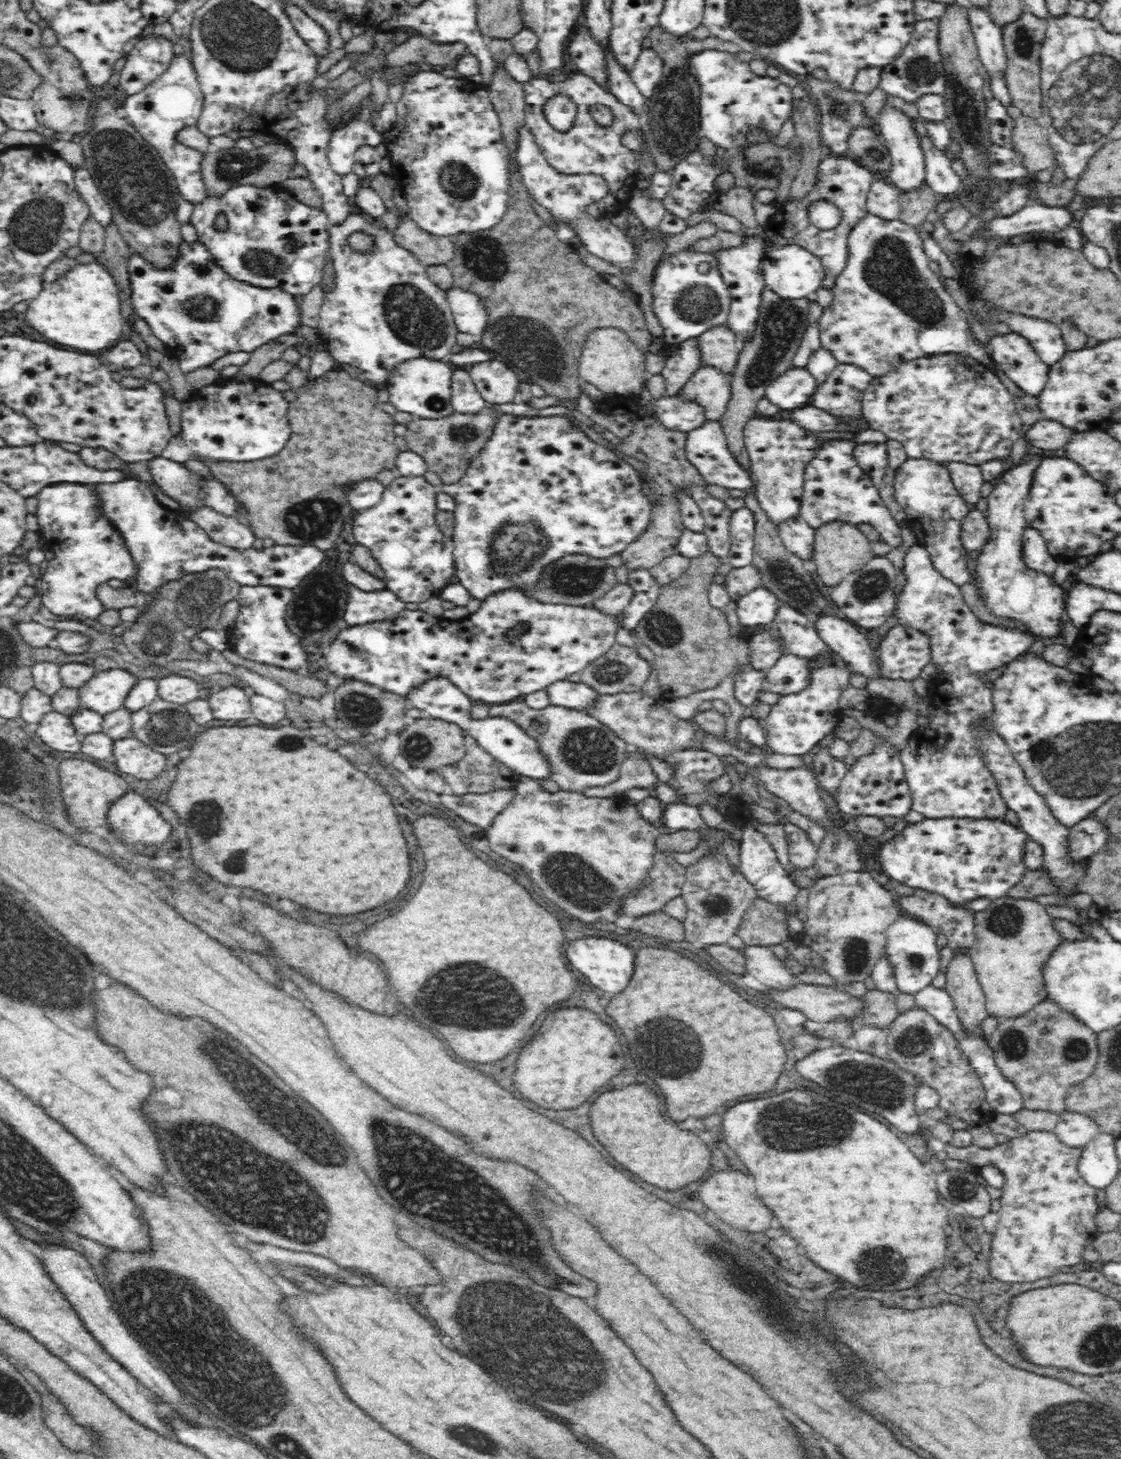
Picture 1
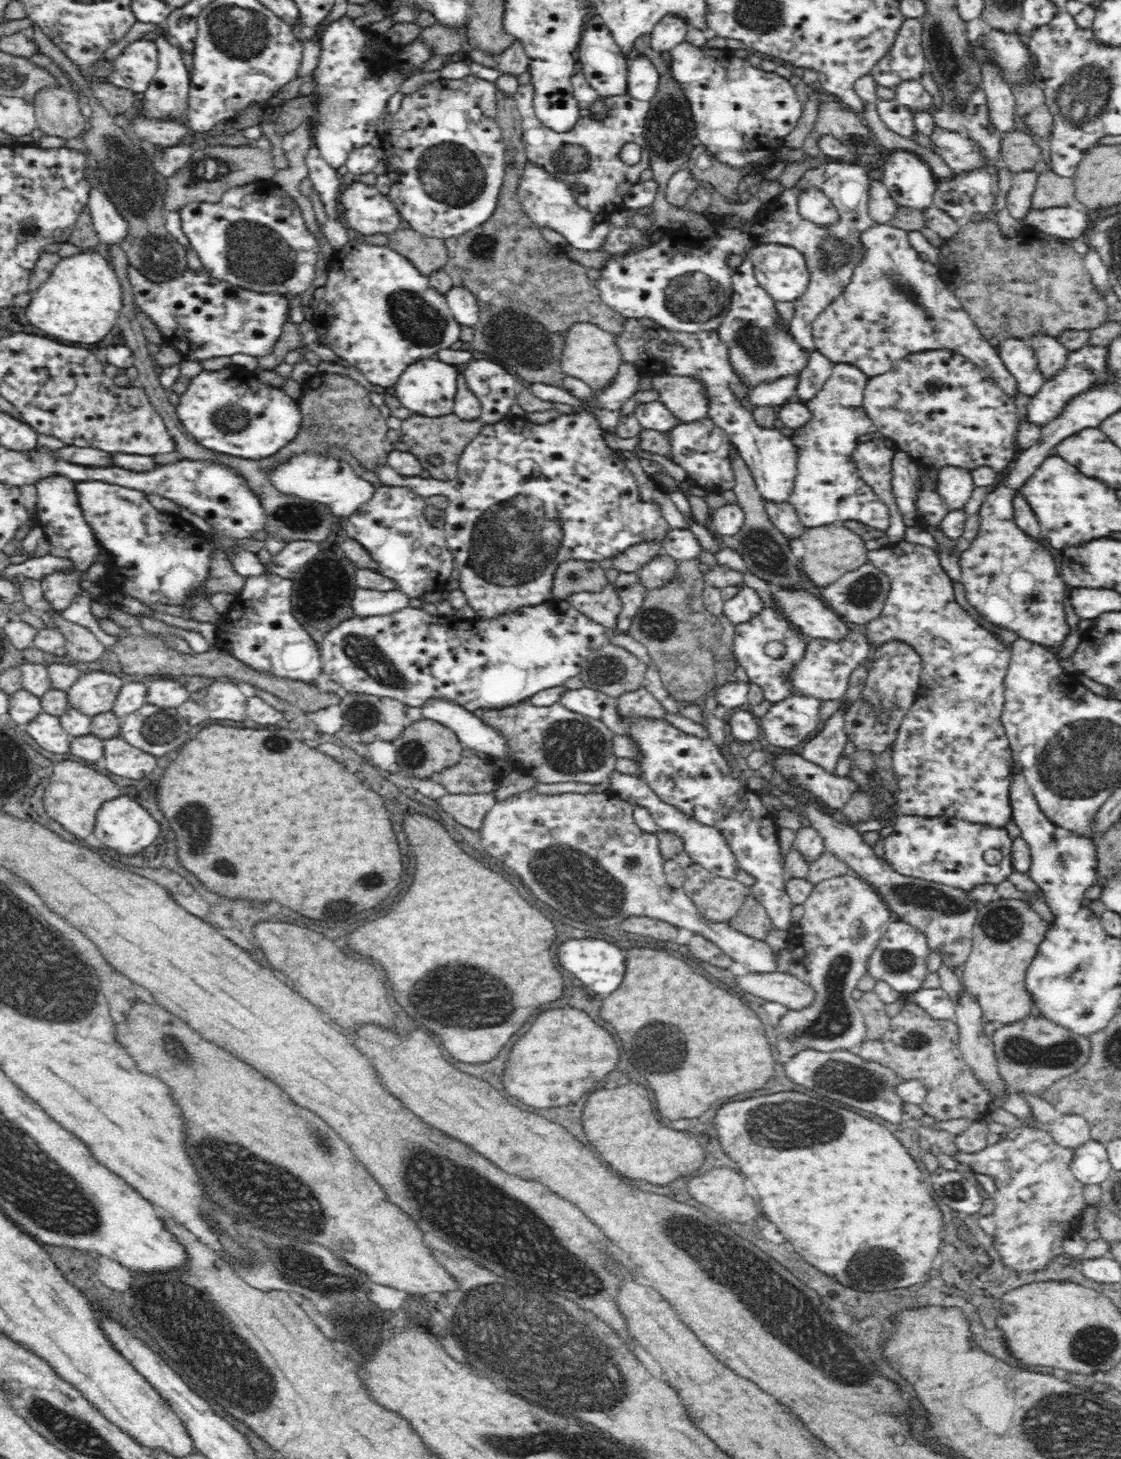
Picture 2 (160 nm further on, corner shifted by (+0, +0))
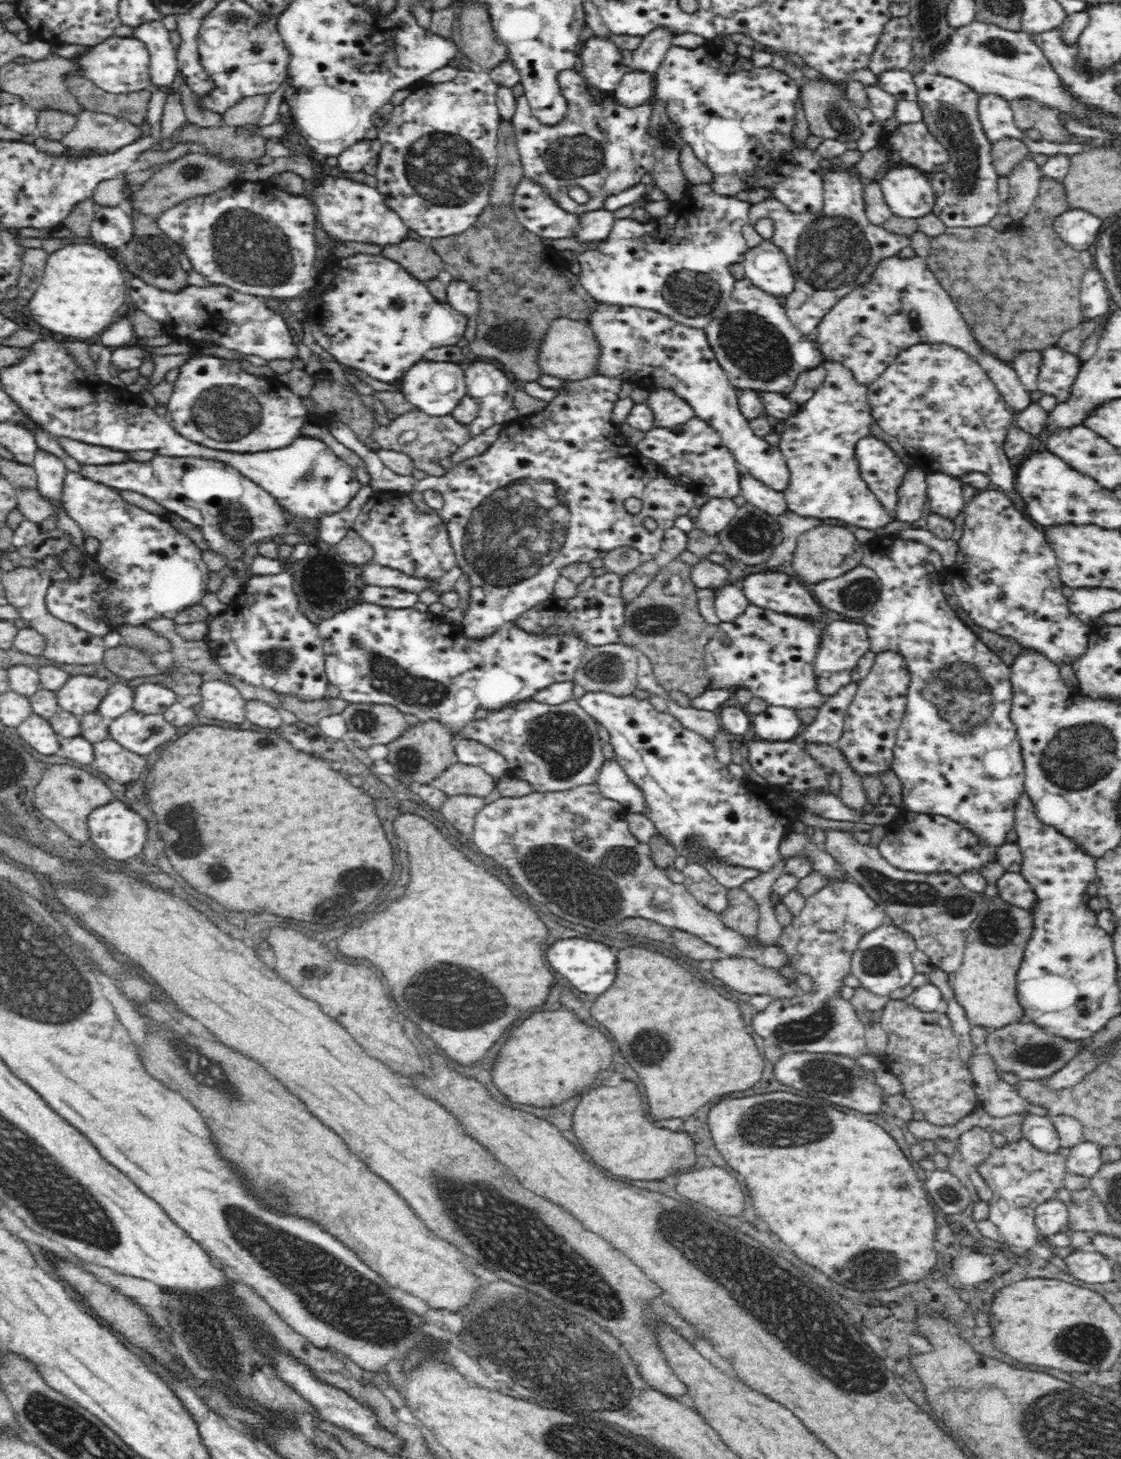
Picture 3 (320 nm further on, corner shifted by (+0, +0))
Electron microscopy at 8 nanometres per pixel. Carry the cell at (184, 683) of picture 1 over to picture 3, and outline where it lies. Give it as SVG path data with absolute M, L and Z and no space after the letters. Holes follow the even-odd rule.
M143 683L135 688L134 708L143 713L166 711L172 704L179 702L178 694L157 683Z

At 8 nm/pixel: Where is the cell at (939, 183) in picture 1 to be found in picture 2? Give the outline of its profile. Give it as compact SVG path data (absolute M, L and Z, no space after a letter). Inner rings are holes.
M896 98L892 100L879 100L876 103L880 117L886 126L896 134L910 140L916 140L920 131L914 123L914 113L909 106L900 104Z

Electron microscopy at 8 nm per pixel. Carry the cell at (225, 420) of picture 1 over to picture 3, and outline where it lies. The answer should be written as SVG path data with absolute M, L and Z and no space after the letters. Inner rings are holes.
M210 355L192 356L179 367L180 373L174 382L174 392L166 403L168 411L164 420L184 438L212 450L256 454L290 446L302 436L303 427L310 419L306 406L302 404L302 397L273 377L260 378L246 372L241 363L241 360L231 361Z

